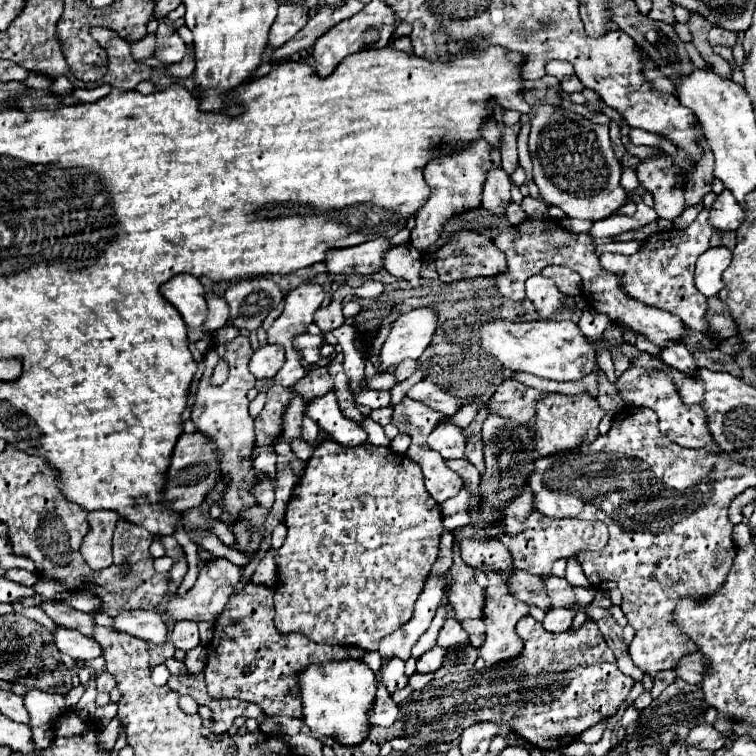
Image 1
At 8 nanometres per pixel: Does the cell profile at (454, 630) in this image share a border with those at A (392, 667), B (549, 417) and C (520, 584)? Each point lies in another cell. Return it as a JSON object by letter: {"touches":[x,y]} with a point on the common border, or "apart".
{"A":"apart","B":"apart","C":"apart"}

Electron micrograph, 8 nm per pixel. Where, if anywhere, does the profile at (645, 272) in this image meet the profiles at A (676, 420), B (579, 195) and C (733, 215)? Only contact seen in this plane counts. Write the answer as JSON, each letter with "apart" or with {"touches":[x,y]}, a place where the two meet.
{"A":"apart","B":"apart","C":{"touches":[708,220]}}

